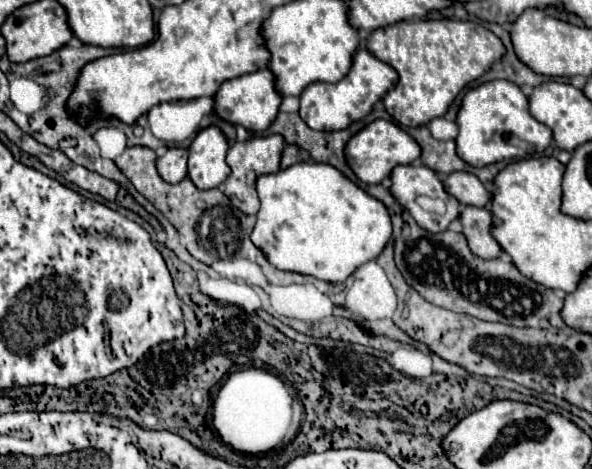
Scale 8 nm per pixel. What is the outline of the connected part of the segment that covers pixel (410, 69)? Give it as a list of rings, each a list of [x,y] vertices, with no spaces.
[[[441,18],[441,20],[401,20],[401,22],[395,22],[391,26],[377,28],[367,38],[365,48],[373,56],[383,60],[385,64],[395,68],[397,74],[399,74],[397,86],[391,88],[383,96],[383,104],[385,104],[385,110],[391,114],[391,118],[395,118],[403,126],[423,126],[429,120],[443,116],[447,112],[447,108],[451,106],[451,102],[455,100],[455,96],[469,82],[477,80],[485,70],[489,70],[489,66],[501,58],[501,52],[505,52],[501,40],[493,32],[483,28],[481,24],[463,22],[463,20],[449,20],[449,18]]]

